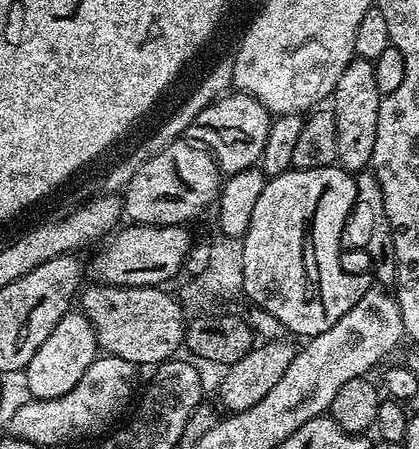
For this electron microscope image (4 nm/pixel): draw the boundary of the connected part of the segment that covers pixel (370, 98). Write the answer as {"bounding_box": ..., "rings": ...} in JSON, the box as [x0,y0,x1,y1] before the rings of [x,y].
{"bounding_box":[332,57,384,172],"rings":[[[355,57],[344,68],[332,95],[332,113],[336,120],[337,165],[351,172],[362,172],[370,166],[372,148],[376,148],[376,124],[384,95],[376,88],[374,63]]]}

